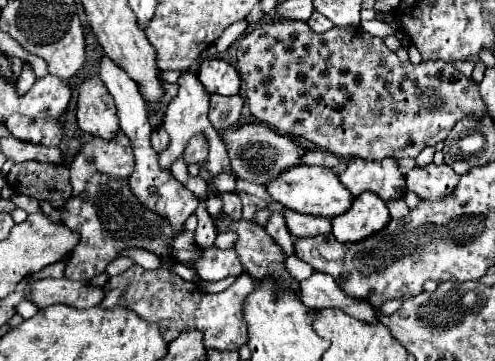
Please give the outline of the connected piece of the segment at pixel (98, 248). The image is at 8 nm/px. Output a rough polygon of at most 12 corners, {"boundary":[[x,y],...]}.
{"boundary":[[93,176],[61,208],[79,234],[65,278],[103,274],[123,248],[167,254],[187,266],[193,232],[173,238],[127,180]]}

